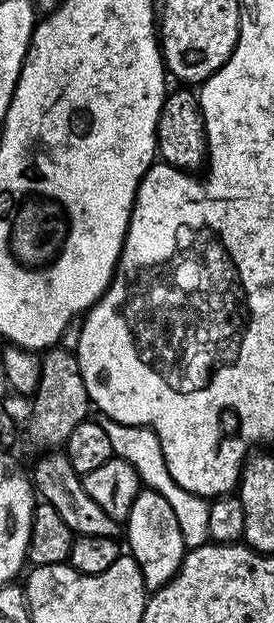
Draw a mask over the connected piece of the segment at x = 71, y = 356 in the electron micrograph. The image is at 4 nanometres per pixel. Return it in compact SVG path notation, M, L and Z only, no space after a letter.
M49 348L43 351L40 359L42 376L35 394L31 395L32 419L26 426L26 438L37 446L37 451L44 452L49 448L63 447L65 440L89 417L90 403L86 384L82 380L82 368L75 353L71 350Z

